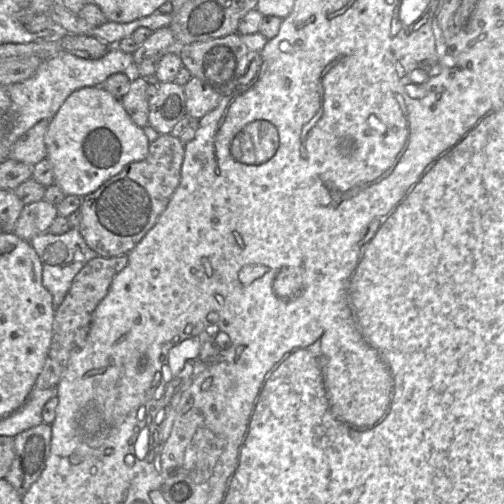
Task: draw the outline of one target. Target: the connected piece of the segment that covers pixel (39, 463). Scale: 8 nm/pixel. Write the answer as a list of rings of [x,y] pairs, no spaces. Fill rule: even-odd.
[[[43,422],[14,436],[16,455],[5,479],[22,496],[45,468],[51,435],[51,425]]]

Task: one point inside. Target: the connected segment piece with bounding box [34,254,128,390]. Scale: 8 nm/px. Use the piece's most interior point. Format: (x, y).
(73, 318)

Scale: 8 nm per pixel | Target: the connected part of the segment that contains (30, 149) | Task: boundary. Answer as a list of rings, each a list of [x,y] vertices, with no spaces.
[[[43,119],[23,134],[14,144],[9,158],[36,165],[47,157],[45,135],[51,119]]]

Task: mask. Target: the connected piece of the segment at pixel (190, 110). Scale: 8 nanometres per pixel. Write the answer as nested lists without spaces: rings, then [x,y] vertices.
[[[193,76],[184,85],[184,92],[186,113],[194,119],[201,119],[216,108],[222,97],[209,84]]]

